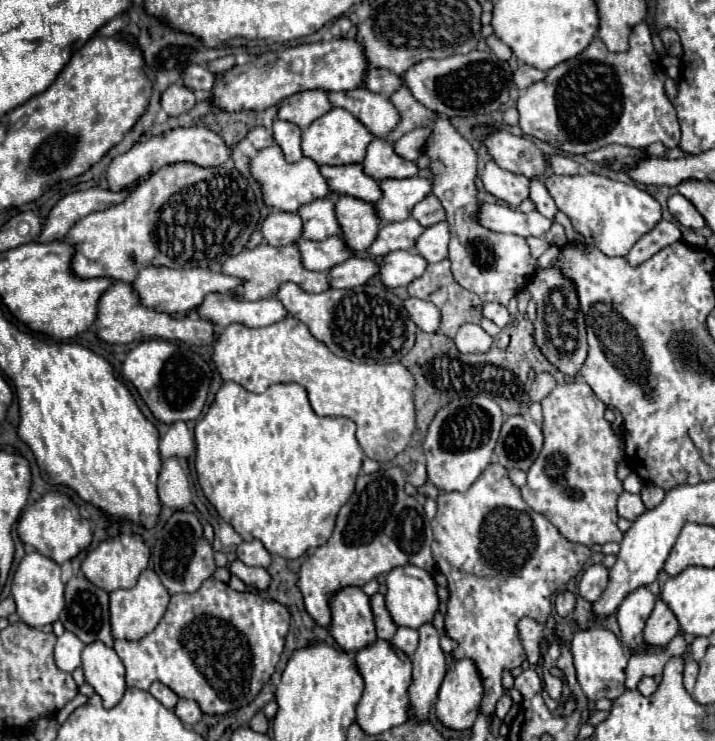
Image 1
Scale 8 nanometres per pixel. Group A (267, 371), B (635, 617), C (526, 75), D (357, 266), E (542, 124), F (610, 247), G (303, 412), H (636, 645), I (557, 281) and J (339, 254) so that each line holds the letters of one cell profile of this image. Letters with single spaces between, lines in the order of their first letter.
A
B H
C
D
E
F
G
I
J

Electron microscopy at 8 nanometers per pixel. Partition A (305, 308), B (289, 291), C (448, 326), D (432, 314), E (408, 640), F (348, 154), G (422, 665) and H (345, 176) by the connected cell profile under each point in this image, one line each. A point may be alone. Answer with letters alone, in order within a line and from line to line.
A B
C
D
E
F
G
H

